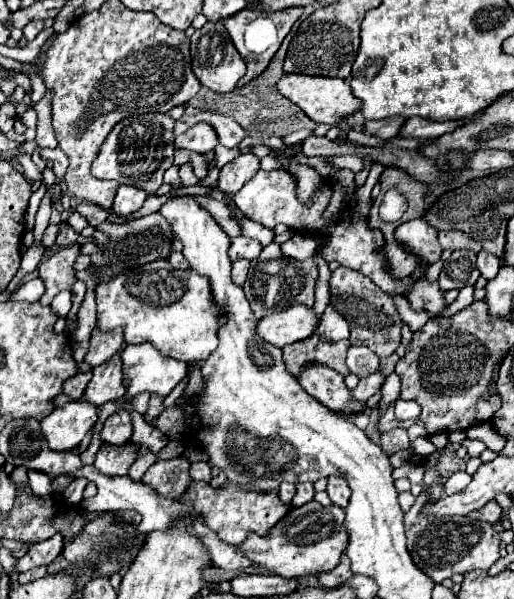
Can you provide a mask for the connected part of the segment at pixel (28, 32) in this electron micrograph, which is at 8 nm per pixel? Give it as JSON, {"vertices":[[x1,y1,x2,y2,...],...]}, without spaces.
{"vertices":[[41,20,29,22,29,24,23,28,23,40,19,40,19,46,25,46,27,40,33,40,33,38,41,32,41,28,43,28,43,22,41,22]]}

